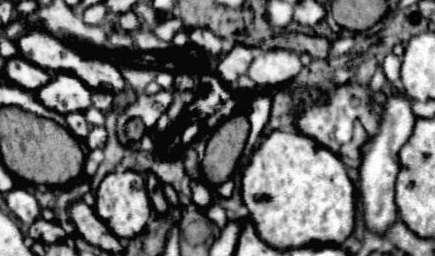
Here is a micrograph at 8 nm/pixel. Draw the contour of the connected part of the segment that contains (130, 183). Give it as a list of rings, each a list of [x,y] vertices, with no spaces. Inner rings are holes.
[[[115,171],[115,173],[109,173],[97,193],[97,203],[95,203],[95,211],[97,215],[109,225],[109,229],[117,235],[117,237],[135,237],[143,231],[147,219],[149,219],[149,213],[151,213],[151,201],[149,201],[149,195],[145,191],[145,185],[143,185],[143,177],[141,173],[135,173],[135,171]]]

